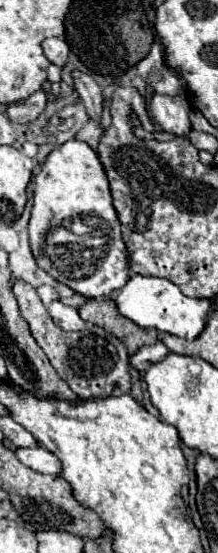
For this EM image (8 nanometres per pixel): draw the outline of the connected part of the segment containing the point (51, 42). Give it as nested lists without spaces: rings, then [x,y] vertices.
[[[51,37],[51,39],[45,39],[43,43],[43,51],[47,55],[47,59],[57,65],[57,67],[65,67],[67,65],[67,59],[69,59],[69,47],[63,39],[57,39],[57,37]]]

